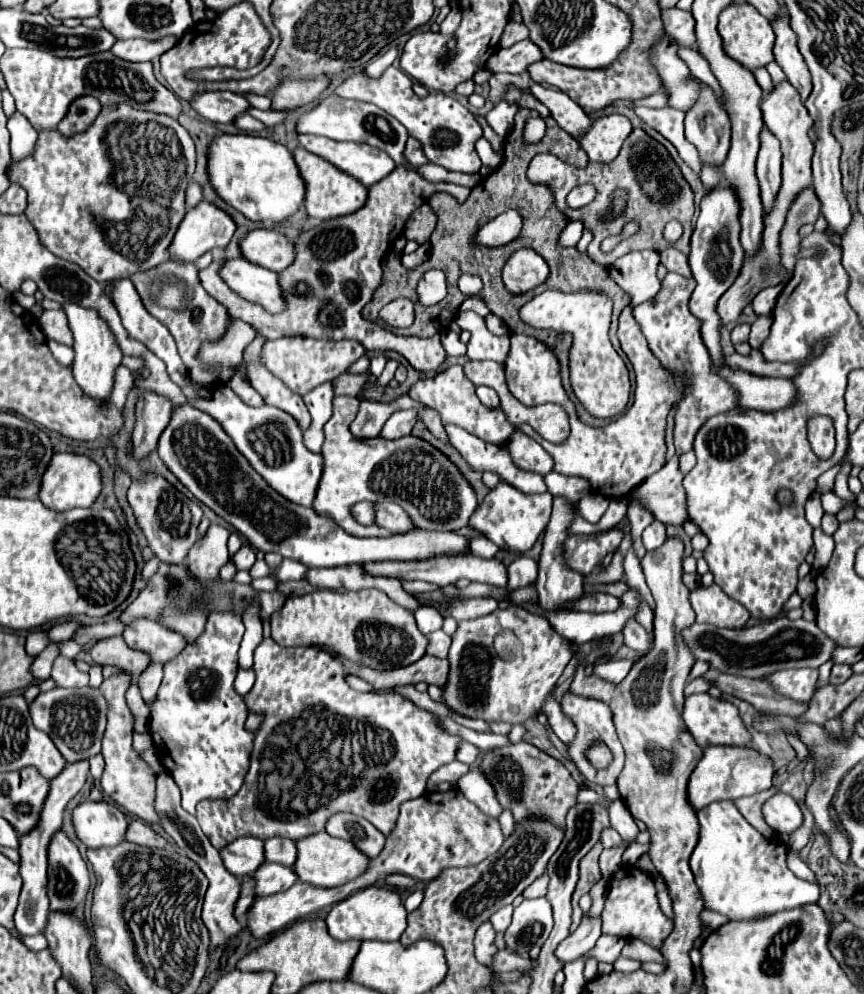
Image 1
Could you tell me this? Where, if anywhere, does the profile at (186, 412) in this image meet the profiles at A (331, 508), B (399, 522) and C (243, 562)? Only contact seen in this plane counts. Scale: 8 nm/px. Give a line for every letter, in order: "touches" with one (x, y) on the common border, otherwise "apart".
A: touches (345, 530)
B: touches (401, 531)
C: touches (251, 544)

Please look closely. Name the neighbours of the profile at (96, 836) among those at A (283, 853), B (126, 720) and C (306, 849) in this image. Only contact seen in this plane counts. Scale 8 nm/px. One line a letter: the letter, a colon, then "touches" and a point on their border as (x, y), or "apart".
A: apart
B: touches (118, 806)
C: apart

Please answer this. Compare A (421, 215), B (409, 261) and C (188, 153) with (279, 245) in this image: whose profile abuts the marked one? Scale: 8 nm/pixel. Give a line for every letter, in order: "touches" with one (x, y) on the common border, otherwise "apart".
A: apart
B: apart
C: apart

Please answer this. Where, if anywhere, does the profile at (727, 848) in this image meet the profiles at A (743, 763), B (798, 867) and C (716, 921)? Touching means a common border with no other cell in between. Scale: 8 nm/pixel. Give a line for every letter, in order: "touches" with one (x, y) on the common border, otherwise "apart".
A: touches (714, 802)
B: touches (795, 874)
C: touches (718, 912)

